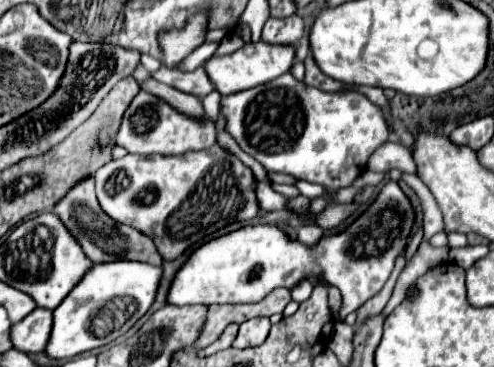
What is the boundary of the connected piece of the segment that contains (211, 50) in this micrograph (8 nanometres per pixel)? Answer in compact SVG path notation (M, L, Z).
M206 41L202 47L198 47L194 53L190 53L190 59L184 59L182 71L190 71L190 69L196 69L196 67L204 65L216 53L218 45L220 43L216 43L216 41Z

